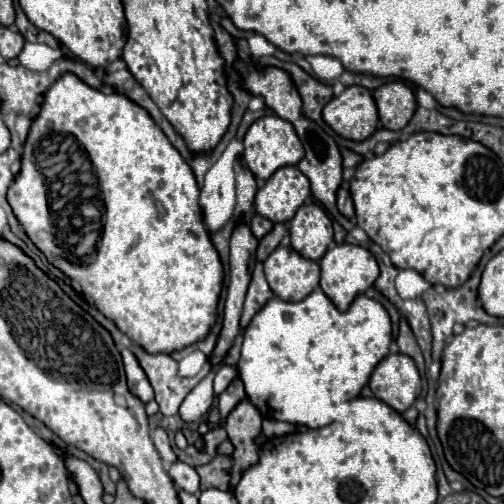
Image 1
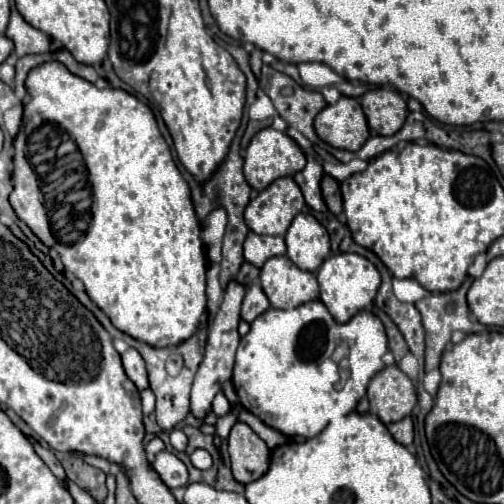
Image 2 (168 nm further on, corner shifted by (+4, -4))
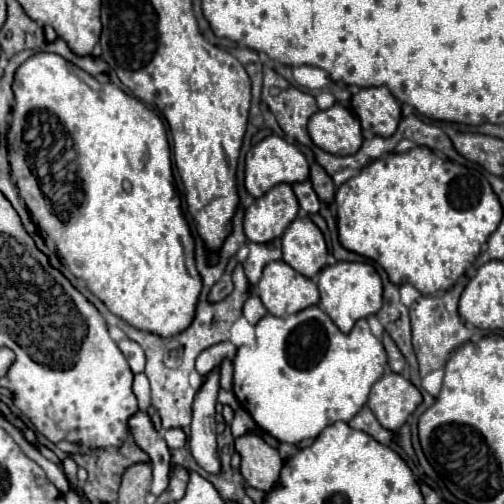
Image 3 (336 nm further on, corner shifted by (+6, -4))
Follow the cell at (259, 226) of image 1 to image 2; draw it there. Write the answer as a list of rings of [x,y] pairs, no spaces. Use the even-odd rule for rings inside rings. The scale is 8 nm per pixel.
[[[250,231],[244,241],[244,257],[256,267],[262,267],[264,261],[268,261],[270,257],[284,255],[284,253],[286,253],[284,239],[276,235],[258,235]]]

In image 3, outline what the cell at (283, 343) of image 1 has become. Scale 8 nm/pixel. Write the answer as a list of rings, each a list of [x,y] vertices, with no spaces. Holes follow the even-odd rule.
[[[312,305],[300,313],[288,317],[266,315],[256,325],[256,349],[240,347],[234,357],[234,395],[242,409],[246,409],[256,425],[278,439],[280,443],[294,443],[314,439],[324,427],[336,421],[350,421],[366,403],[370,387],[382,377],[386,369],[386,351],[370,333],[368,321],[362,319],[354,329],[344,335],[332,319],[318,307]]]

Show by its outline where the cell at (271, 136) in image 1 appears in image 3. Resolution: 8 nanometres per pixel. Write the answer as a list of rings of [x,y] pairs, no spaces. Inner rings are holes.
[[[270,135],[246,153],[244,187],[254,199],[262,197],[274,185],[280,185],[280,183],[292,185],[292,183],[302,183],[306,179],[308,179],[308,161],[306,161],[306,157],[294,145],[286,143],[282,137]]]

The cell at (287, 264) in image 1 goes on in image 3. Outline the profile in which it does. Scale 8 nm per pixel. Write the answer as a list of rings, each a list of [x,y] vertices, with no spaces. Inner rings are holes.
[[[284,261],[266,265],[256,291],[268,313],[274,317],[288,317],[306,307],[318,305],[320,299],[316,283]]]

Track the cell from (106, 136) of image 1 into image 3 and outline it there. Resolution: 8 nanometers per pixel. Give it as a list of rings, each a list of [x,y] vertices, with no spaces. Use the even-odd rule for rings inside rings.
[[[34,53],[32,57],[28,57],[14,73],[14,81],[12,81],[12,91],[14,91],[14,107],[11,107],[11,122],[7,133],[8,148],[7,159],[10,163],[10,179],[12,183],[16,181],[18,194],[20,191],[21,202],[28,207],[28,212],[38,223],[32,219],[34,227],[26,229],[29,232],[38,232],[43,238],[45,244],[51,252],[56,255],[58,262],[66,263],[66,267],[70,269],[72,277],[69,281],[76,287],[76,283],[80,285],[80,281],[86,283],[86,287],[108,305],[108,309],[112,313],[116,313],[118,317],[122,317],[126,323],[134,325],[136,329],[146,329],[150,333],[162,333],[162,337],[172,337],[174,333],[180,333],[182,329],[186,329],[186,325],[190,325],[190,321],[194,319],[194,305],[198,301],[200,289],[202,289],[202,279],[196,271],[196,263],[194,263],[194,239],[190,235],[190,227],[186,223],[186,219],[180,213],[180,199],[172,187],[172,161],[170,161],[170,145],[168,145],[168,137],[166,137],[166,129],[162,125],[162,121],[158,119],[156,113],[152,113],[150,109],[144,107],[142,101],[134,99],[132,95],[124,93],[122,89],[118,89],[112,83],[98,83],[90,73],[82,71],[80,67],[76,67],[74,63],[66,61],[64,57],[56,55],[56,53]],[[128,179],[132,183],[132,191],[126,193],[122,189],[122,181]]]

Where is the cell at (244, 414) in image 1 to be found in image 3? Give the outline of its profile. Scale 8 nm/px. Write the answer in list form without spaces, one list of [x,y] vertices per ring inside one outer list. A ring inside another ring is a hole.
[[[248,433],[236,439],[236,451],[242,457],[240,471],[244,479],[264,493],[270,493],[278,485],[282,459],[274,447],[270,447],[260,435]]]

